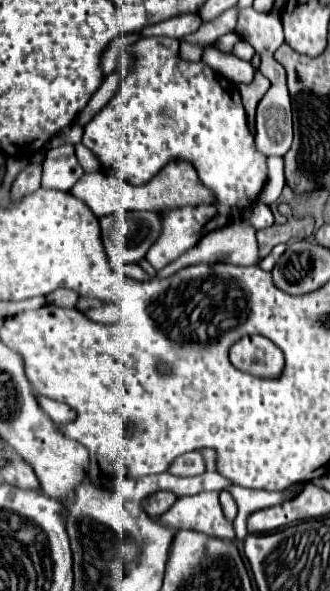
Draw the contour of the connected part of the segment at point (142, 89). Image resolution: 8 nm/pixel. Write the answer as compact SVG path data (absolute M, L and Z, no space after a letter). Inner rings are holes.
M140 37L134 45L130 45L128 47L128 51L126 53L122 53L120 55L120 65L128 65L128 63L132 63L132 69L124 75L124 79L120 81L120 87L118 87L118 91L112 95L112 99L104 105L104 109L100 111L100 113L96 113L96 117L84 127L84 137L82 137L82 145L86 145L92 153L94 153L94 157L98 159L98 163L100 163L100 171L102 173L114 173L116 177L120 177L120 179L124 179L126 183L130 183L130 185L142 185L142 183L148 183L166 163L170 163L170 159L186 159L186 161L190 161L190 163L194 163L194 167L196 167L196 171L200 173L198 175L198 179L200 179L200 183L204 185L204 187L208 187L210 191L212 191L212 195L214 195L214 203L210 205L210 207L176 207L176 209L168 209L168 211L160 211L158 215L160 215L160 221L162 221L162 233L160 233L160 237L154 241L154 247L150 247L148 249L148 253L146 253L146 259L148 259L148 263L158 271L158 269L162 269L162 267L166 267L168 263L172 263L172 261L176 261L182 253L186 253L188 249L192 249L204 235L208 235L210 231L216 231L216 229L220 229L220 227L224 227L228 221L234 221L234 219L240 219L240 215L242 215L242 211L246 211L252 203L256 203L256 199L258 199L258 195L262 193L262 187L266 185L266 179L268 179L268 169L266 169L266 155L262 155L258 149L256 149L256 145L254 145L254 137L252 137L252 133L248 131L248 125L246 125L246 113L244 113L244 107L242 107L242 101L240 101L240 93L238 93L238 87L232 83L232 81L228 81L226 77L218 77L218 73L212 69L212 67L208 67L204 61L196 61L196 63L192 63L192 61L186 61L186 59L182 59L180 57L180 45L178 45L178 39L170 39L170 37Z

